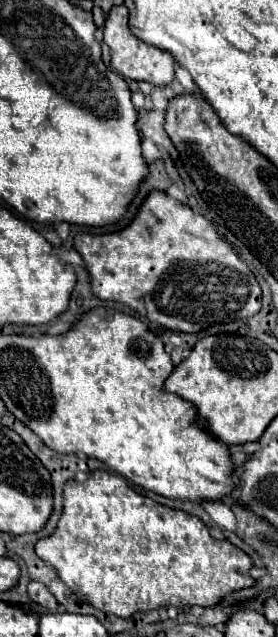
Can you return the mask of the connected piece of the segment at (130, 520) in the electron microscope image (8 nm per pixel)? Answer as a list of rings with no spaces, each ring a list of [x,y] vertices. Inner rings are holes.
[[[101,469],[89,473],[85,483],[69,479],[69,485],[63,489],[63,513],[55,533],[39,539],[35,543],[35,553],[55,567],[61,581],[81,601],[117,617],[131,617],[135,611],[167,605],[209,607],[219,603],[223,595],[253,585],[253,579],[247,575],[253,565],[247,553],[225,539],[211,537],[207,525],[199,517],[165,507],[137,493],[123,477]]]

